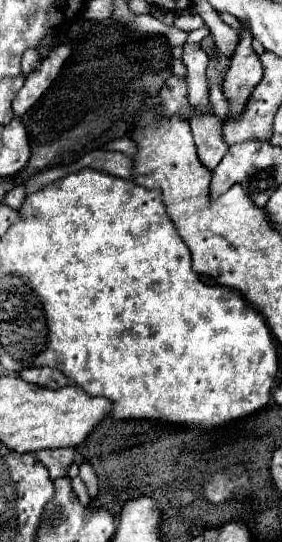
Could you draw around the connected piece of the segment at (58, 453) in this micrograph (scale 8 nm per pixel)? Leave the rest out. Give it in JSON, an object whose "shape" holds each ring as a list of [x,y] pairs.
{"shape":[[[58,448],[58,450],[40,450],[34,454],[40,464],[44,464],[50,472],[50,478],[56,480],[60,476],[68,476],[68,468],[74,462],[74,448]]]}

